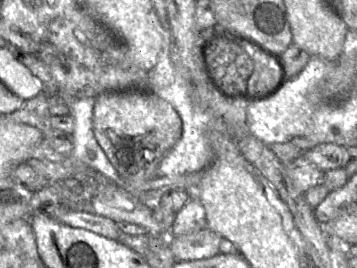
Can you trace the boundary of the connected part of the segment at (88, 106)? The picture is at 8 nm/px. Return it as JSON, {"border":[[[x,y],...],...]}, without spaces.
{"border":[[[83,98],[71,103],[70,114],[74,120],[72,156],[113,179],[123,187],[121,176],[98,144],[93,130],[96,99]]]}

